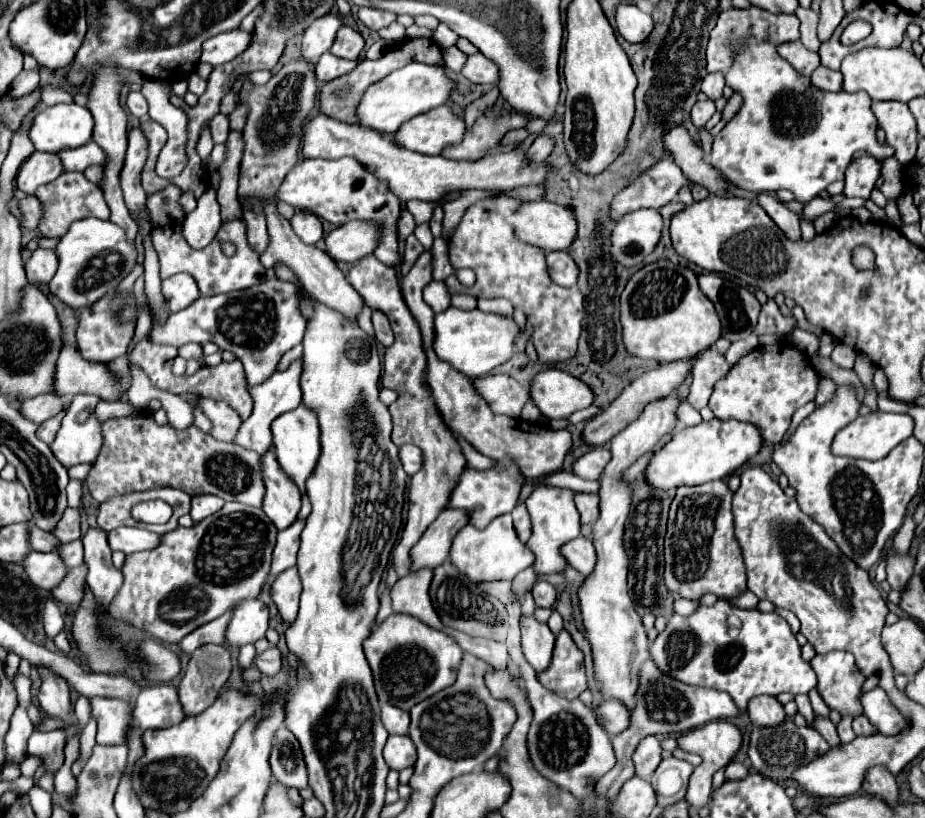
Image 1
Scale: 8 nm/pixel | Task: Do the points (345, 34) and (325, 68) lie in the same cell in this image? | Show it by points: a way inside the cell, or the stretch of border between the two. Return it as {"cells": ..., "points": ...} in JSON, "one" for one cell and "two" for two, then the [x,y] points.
{"cells":"two","points":[[329,52],[332,55],[335,55],[336,57],[341,57],[347,60],[358,60]]}

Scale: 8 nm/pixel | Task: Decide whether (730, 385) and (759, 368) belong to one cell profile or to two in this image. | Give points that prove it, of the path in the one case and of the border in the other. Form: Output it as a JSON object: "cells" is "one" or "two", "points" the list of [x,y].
{"cells":"one","points":[[746,380]]}

